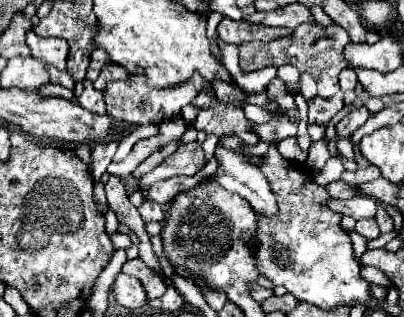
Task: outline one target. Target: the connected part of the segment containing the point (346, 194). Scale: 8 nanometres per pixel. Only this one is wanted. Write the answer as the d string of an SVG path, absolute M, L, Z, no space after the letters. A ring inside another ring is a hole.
M342 180L332 182L326 188L329 195L334 199L349 200L357 193L355 186L349 185Z

